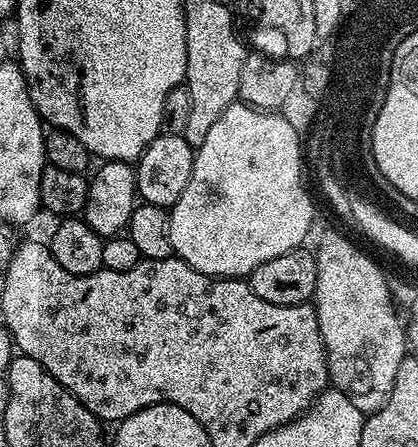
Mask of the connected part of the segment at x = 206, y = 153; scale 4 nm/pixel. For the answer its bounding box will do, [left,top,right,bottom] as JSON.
[169,101,315,279]

